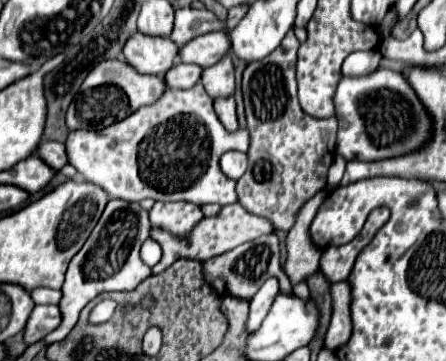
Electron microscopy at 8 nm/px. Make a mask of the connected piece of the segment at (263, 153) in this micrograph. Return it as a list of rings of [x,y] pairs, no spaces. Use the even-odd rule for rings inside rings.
[[[294,27],[284,35],[284,41],[278,49],[274,49],[268,57],[254,61],[246,65],[244,79],[242,79],[242,93],[244,93],[244,105],[246,105],[246,121],[250,129],[250,151],[248,151],[248,169],[238,179],[236,191],[240,205],[254,213],[262,215],[272,221],[274,229],[292,229],[292,221],[296,221],[296,213],[300,211],[300,205],[314,197],[318,191],[326,187],[326,175],[336,155],[336,135],[338,135],[338,121],[334,117],[330,119],[316,119],[308,117],[298,103],[296,95],[296,51],[300,43],[294,35]]]

